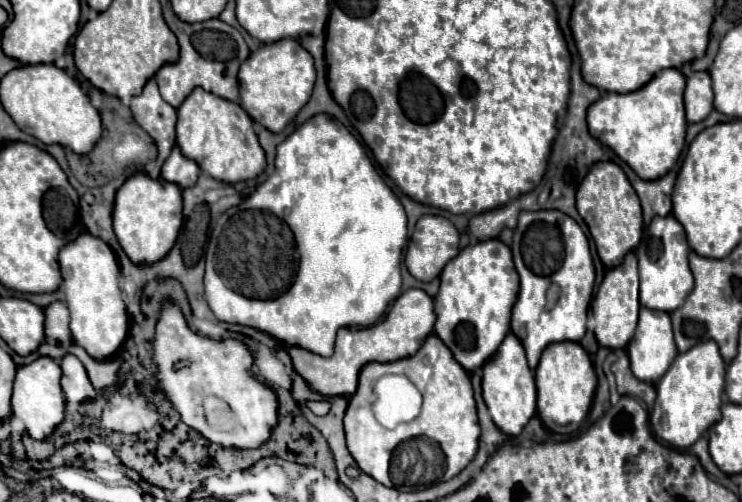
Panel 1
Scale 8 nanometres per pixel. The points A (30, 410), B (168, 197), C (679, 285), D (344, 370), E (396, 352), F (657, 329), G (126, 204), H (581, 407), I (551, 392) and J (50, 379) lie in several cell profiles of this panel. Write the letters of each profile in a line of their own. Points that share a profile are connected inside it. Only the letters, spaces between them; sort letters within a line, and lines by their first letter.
A J
B G
C
D E
F
H I

